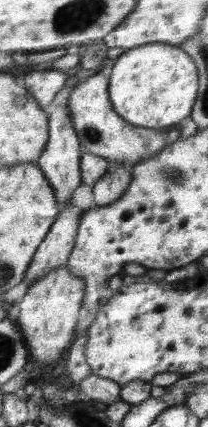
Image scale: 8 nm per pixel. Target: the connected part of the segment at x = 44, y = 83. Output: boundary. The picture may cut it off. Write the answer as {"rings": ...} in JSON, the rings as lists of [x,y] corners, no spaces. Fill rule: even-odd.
{"rings":[[[48,68],[33,70],[31,73],[27,73],[25,77],[28,90],[36,95],[41,106],[46,106],[46,108],[51,104],[51,100],[55,98],[55,94],[63,88],[63,84],[67,80],[65,72]]]}

